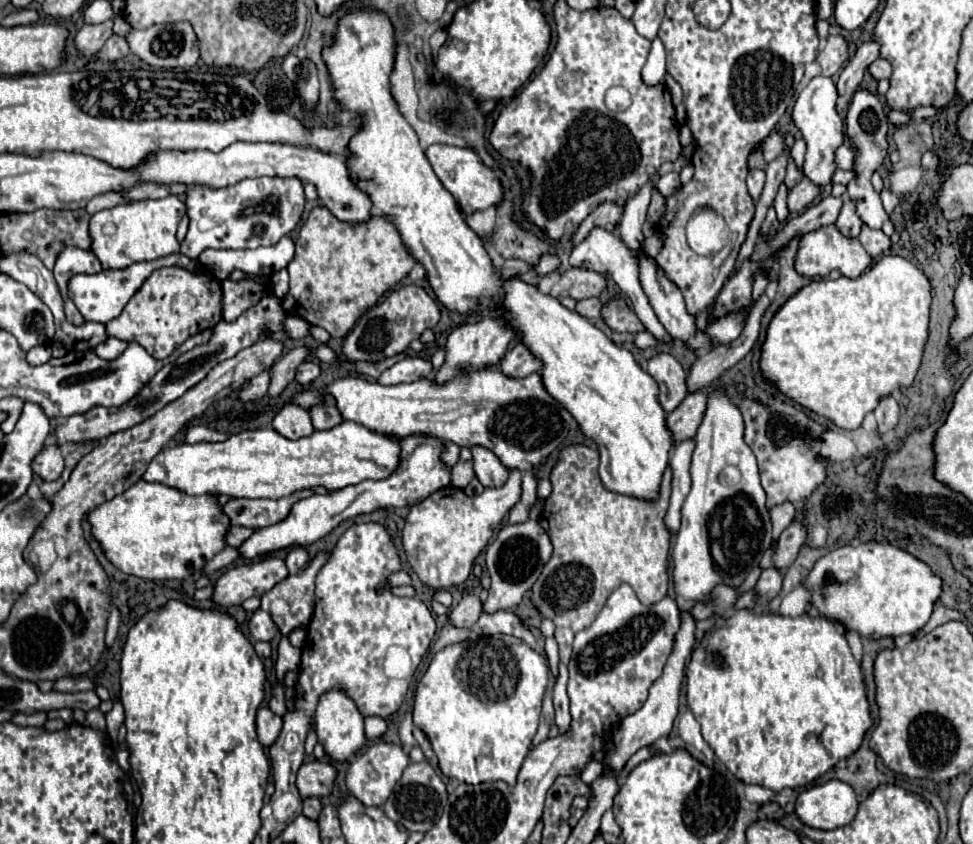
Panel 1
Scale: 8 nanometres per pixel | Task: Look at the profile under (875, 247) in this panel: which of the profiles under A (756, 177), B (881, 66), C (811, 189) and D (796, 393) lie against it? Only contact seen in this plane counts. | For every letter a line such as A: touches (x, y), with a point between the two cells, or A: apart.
A: apart
B: apart
C: apart
D: touches (882, 255)

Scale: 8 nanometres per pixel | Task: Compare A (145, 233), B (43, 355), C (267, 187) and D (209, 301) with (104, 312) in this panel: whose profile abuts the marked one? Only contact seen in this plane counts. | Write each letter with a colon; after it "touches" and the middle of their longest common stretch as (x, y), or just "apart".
A: touches (140, 261)
B: apart
C: touches (187, 256)
D: touches (145, 280)

